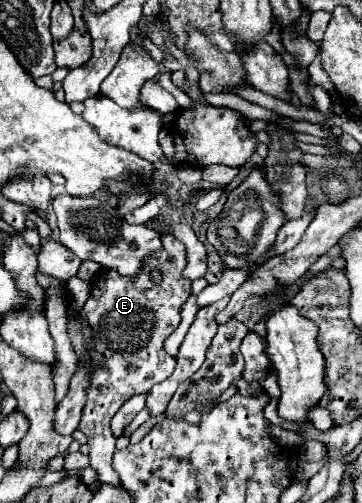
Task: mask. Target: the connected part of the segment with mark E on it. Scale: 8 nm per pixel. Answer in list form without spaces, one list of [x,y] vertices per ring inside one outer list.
[[[162,234],[162,252],[148,254],[144,257],[144,267],[148,271],[153,269],[162,269],[162,284],[154,284],[148,282],[148,286],[144,284],[144,272],[142,276],[138,276],[138,280],[130,280],[128,276],[120,276],[116,270],[102,270],[100,276],[96,278],[96,282],[90,288],[90,296],[82,308],[82,318],[86,320],[86,324],[92,328],[92,344],[94,344],[94,364],[96,364],[96,372],[92,374],[90,380],[90,388],[88,388],[88,400],[84,406],[84,414],[80,420],[78,430],[84,432],[84,436],[88,438],[88,446],[90,446],[90,466],[98,472],[98,482],[100,484],[114,484],[120,486],[118,474],[112,468],[112,454],[116,452],[116,436],[110,430],[110,422],[114,418],[114,414],[122,408],[122,404],[134,396],[134,394],[144,394],[148,392],[154,384],[166,380],[172,370],[176,360],[172,356],[168,356],[164,352],[164,340],[176,330],[176,326],[180,324],[180,310],[184,306],[184,302],[192,296],[190,290],[190,280],[182,278],[182,266],[186,264],[186,248],[180,240],[176,240],[172,234]]]

